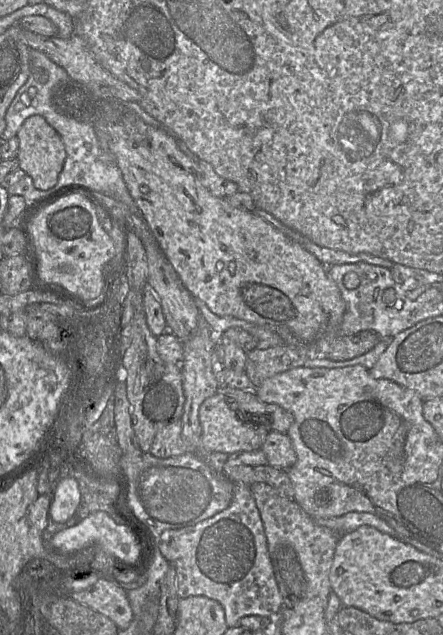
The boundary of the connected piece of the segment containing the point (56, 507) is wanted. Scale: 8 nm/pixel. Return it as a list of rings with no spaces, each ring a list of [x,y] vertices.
[[[75,479],[60,480],[49,508],[51,519],[57,523],[67,522],[75,514],[80,504],[80,498],[79,486]]]

